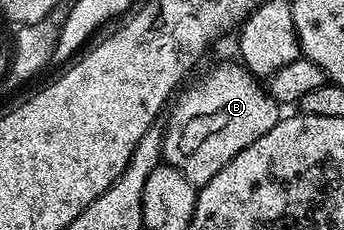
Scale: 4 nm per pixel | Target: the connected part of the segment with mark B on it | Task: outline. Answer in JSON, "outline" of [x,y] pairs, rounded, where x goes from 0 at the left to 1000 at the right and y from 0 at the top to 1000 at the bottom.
{"outline":[[[706,274],[640,278],[605,313],[523,439],[515,430],[485,491],[488,543],[474,543],[474,709],[526,743],[567,809],[590,809],[669,704],[727,617],[750,617],[773,565],[820,517],[817,457],[779,404],[776,378],[735,330]]]}

